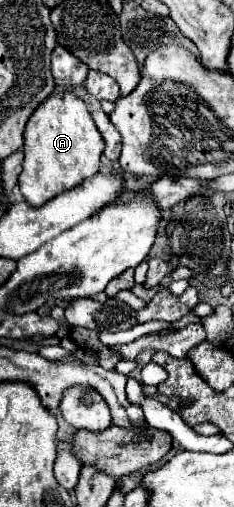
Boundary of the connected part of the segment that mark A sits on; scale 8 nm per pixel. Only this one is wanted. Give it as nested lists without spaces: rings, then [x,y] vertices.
[[[73,92],[51,94],[31,114],[25,126],[25,160],[19,174],[19,188],[29,206],[43,206],[61,192],[69,192],[81,182],[93,178],[99,172],[99,158],[105,150],[105,142],[85,108]]]

